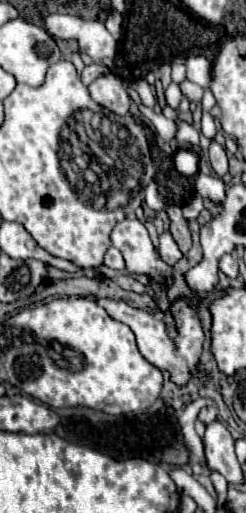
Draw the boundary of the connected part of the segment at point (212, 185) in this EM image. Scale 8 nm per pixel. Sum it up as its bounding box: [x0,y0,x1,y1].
[196,174,224,202]

